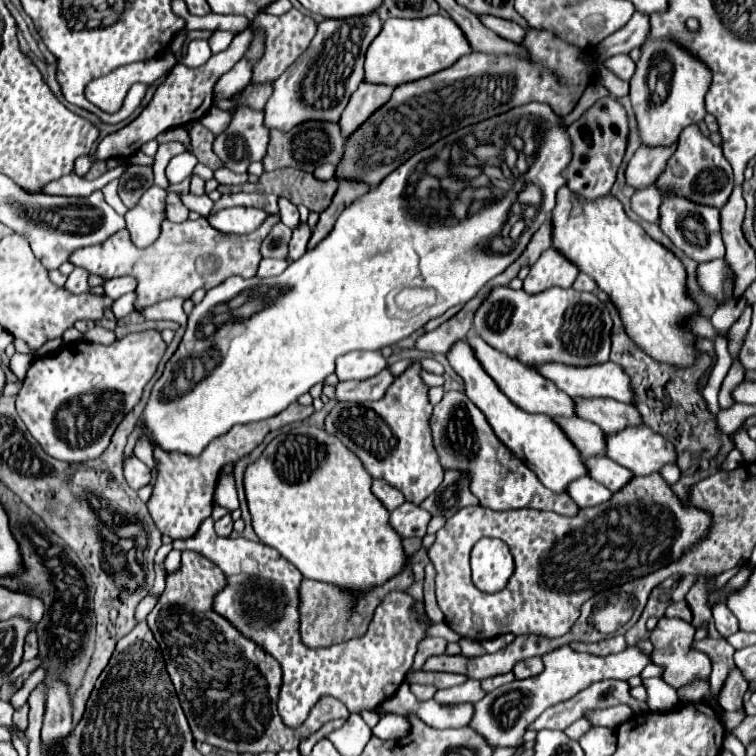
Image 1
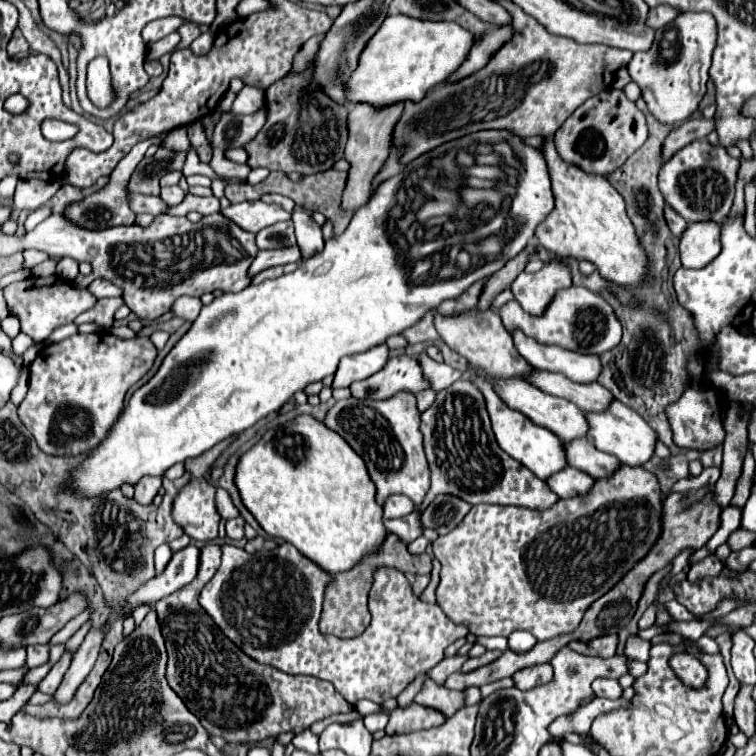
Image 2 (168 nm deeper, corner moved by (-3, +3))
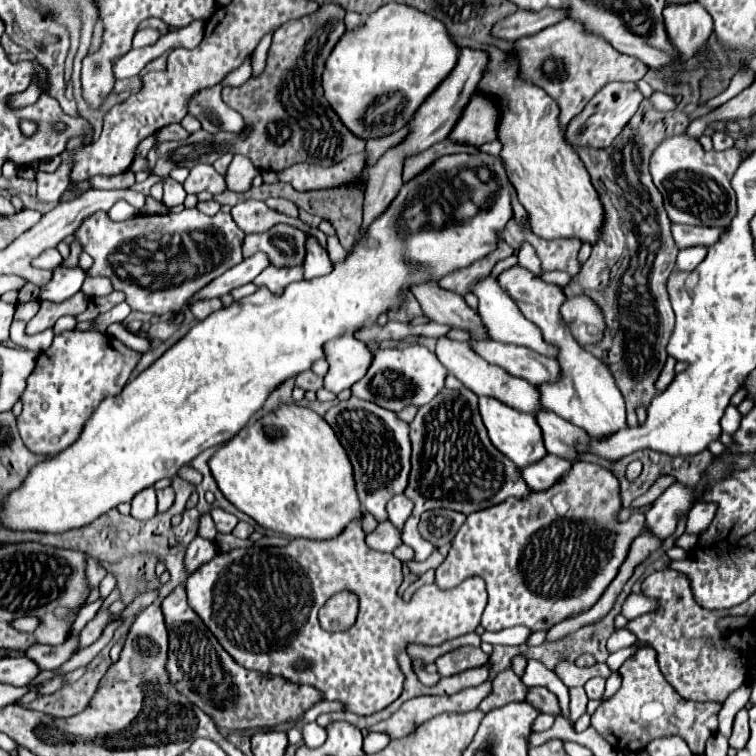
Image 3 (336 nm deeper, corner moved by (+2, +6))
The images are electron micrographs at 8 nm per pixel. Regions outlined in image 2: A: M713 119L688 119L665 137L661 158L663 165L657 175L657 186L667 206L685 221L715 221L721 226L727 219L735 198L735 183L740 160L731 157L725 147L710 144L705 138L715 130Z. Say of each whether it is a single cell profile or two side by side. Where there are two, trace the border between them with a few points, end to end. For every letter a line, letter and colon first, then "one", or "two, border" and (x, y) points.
A: two, border (704, 138), (692, 140), (663, 162)

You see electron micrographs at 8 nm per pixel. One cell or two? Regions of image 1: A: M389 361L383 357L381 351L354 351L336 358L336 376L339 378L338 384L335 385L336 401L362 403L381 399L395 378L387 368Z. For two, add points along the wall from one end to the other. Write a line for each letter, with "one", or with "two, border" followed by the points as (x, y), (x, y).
A: two, border (386, 368), (366, 379), (339, 381)

